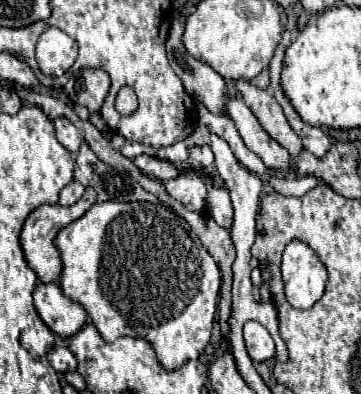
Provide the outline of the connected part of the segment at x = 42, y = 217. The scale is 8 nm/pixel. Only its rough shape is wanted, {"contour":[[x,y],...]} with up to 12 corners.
{"contour":[[88,187],[72,207],[40,205],[22,227],[24,257],[42,283],[58,283],[60,229],[96,201]]}

